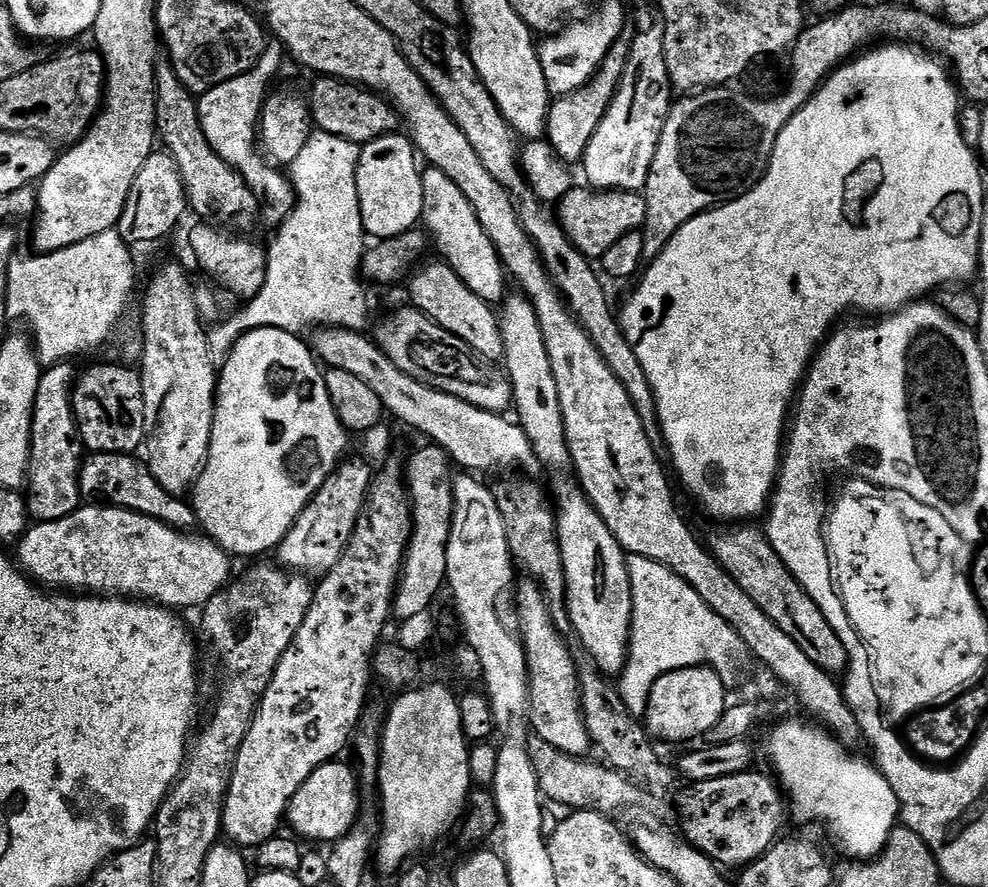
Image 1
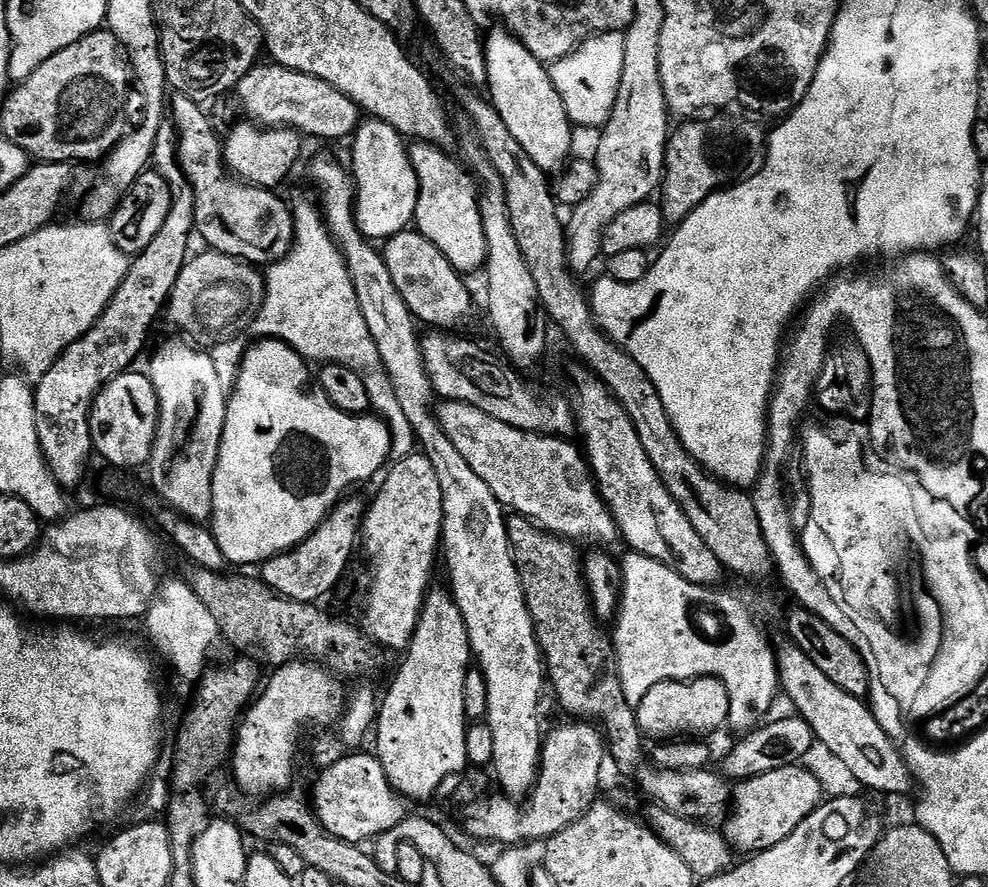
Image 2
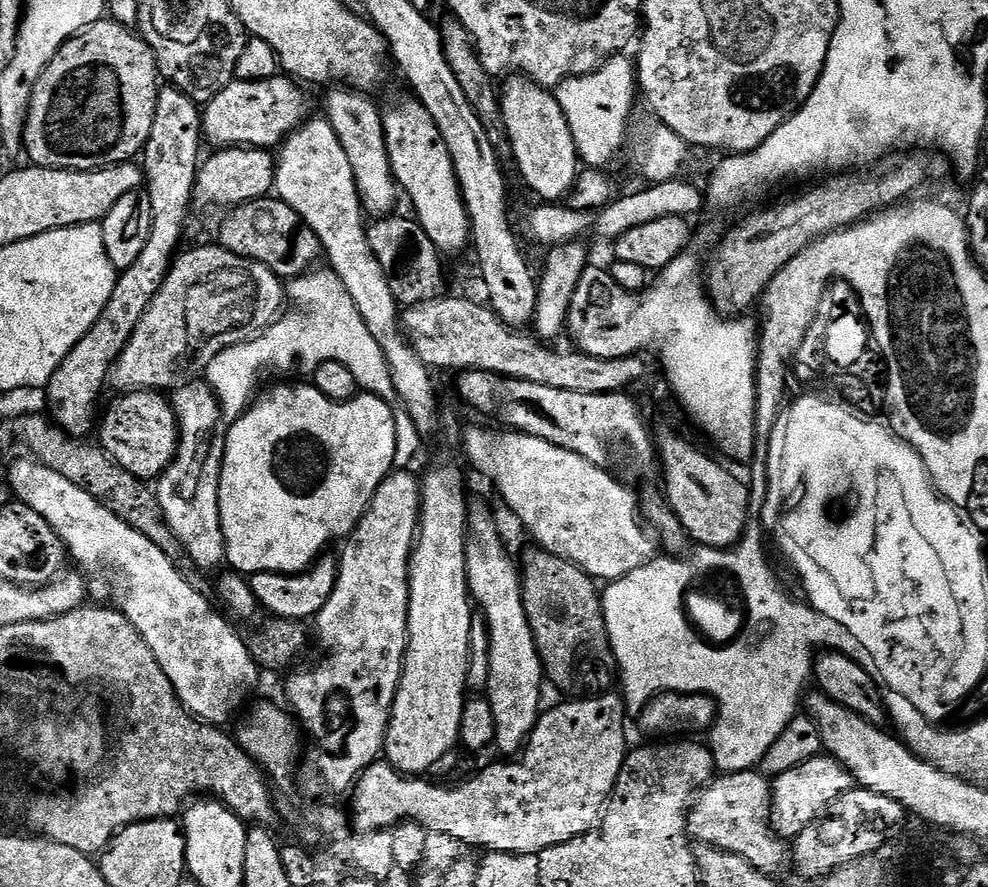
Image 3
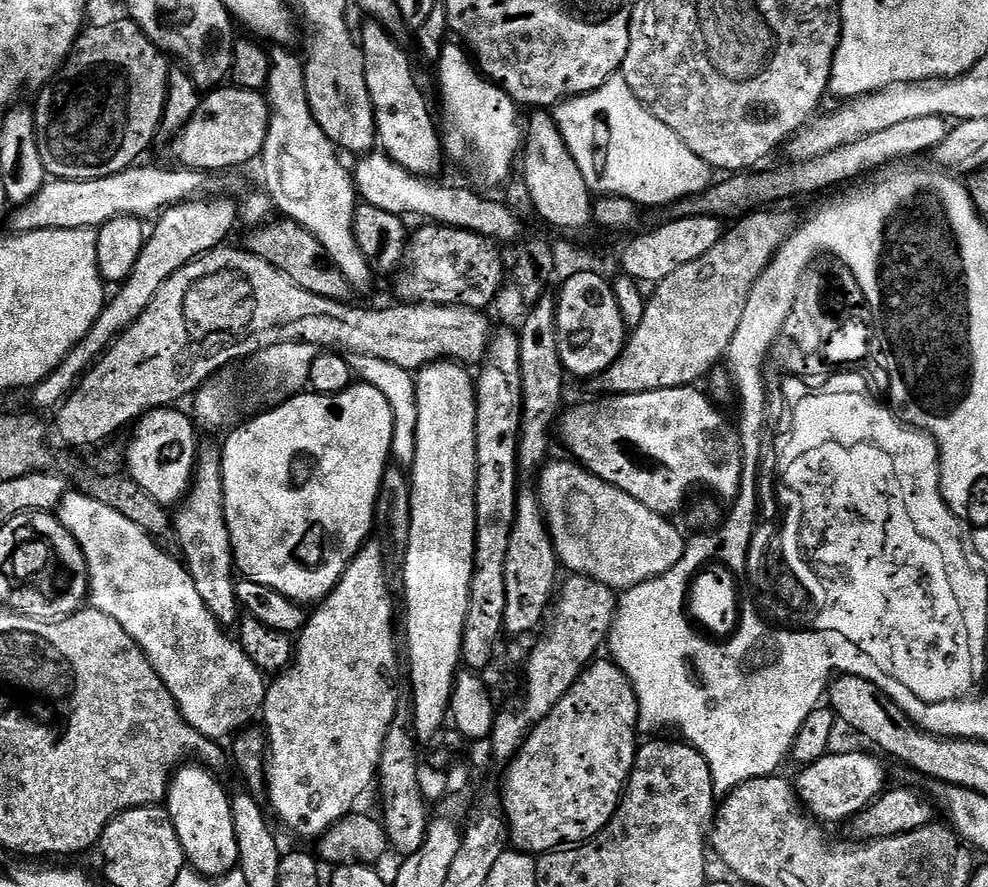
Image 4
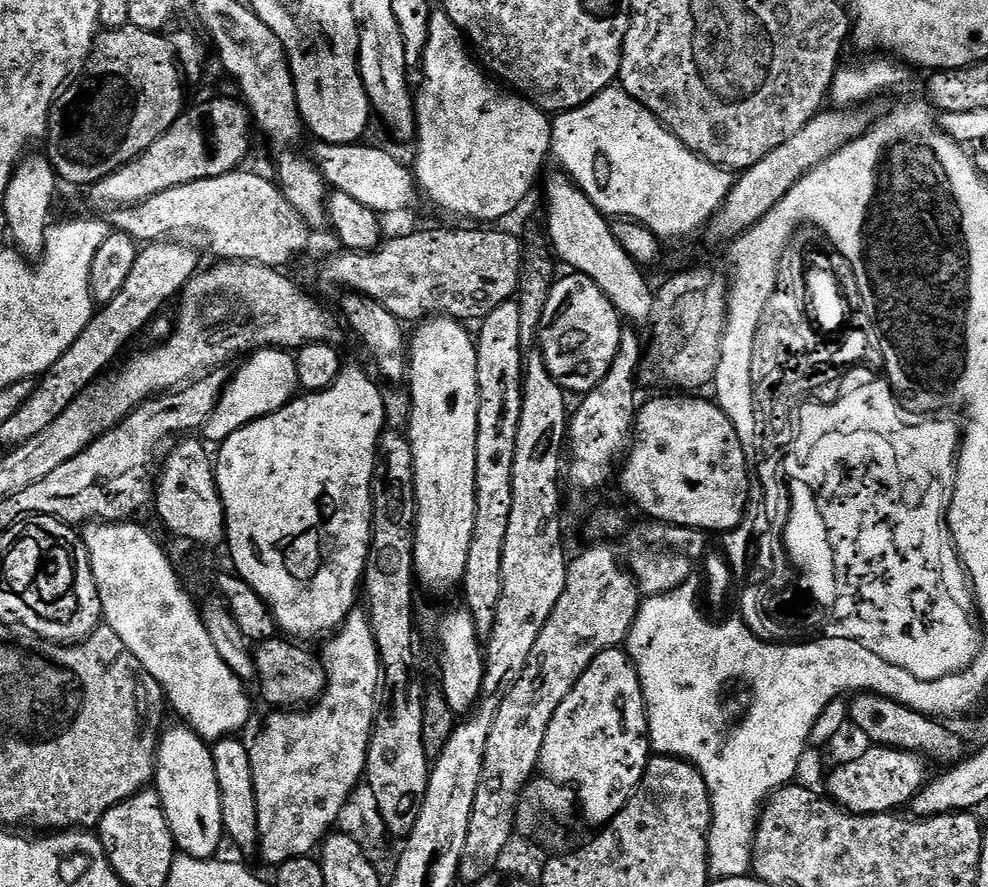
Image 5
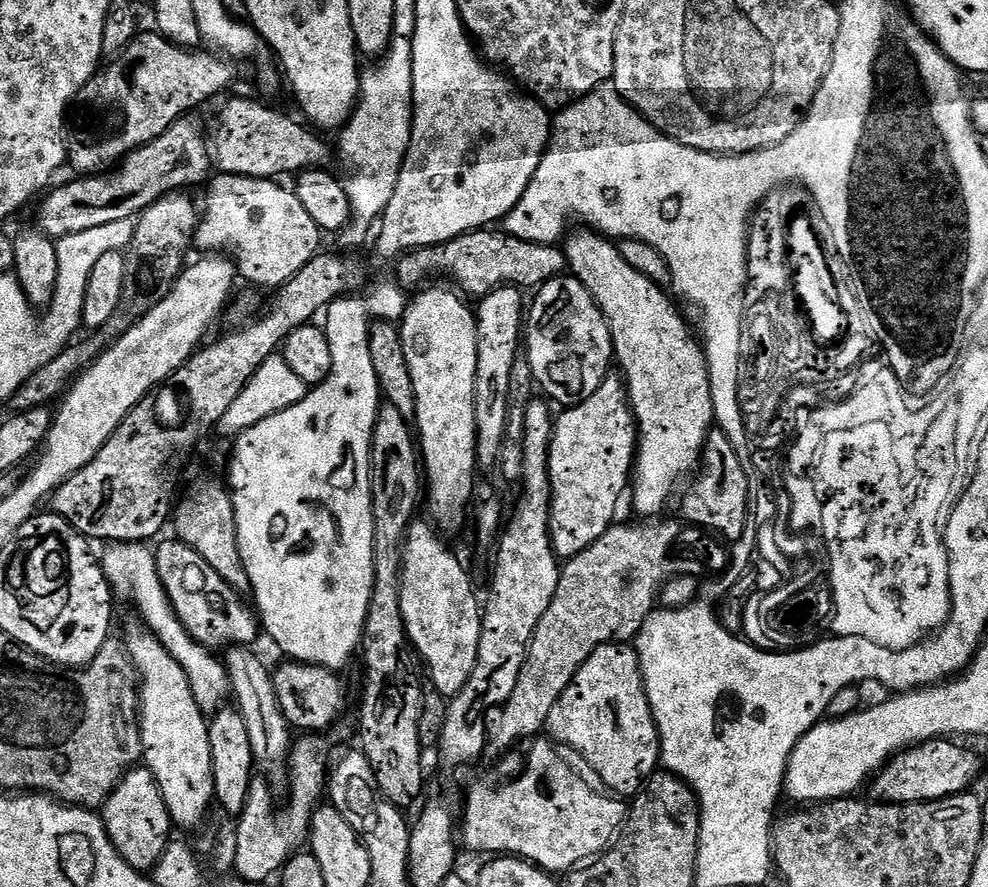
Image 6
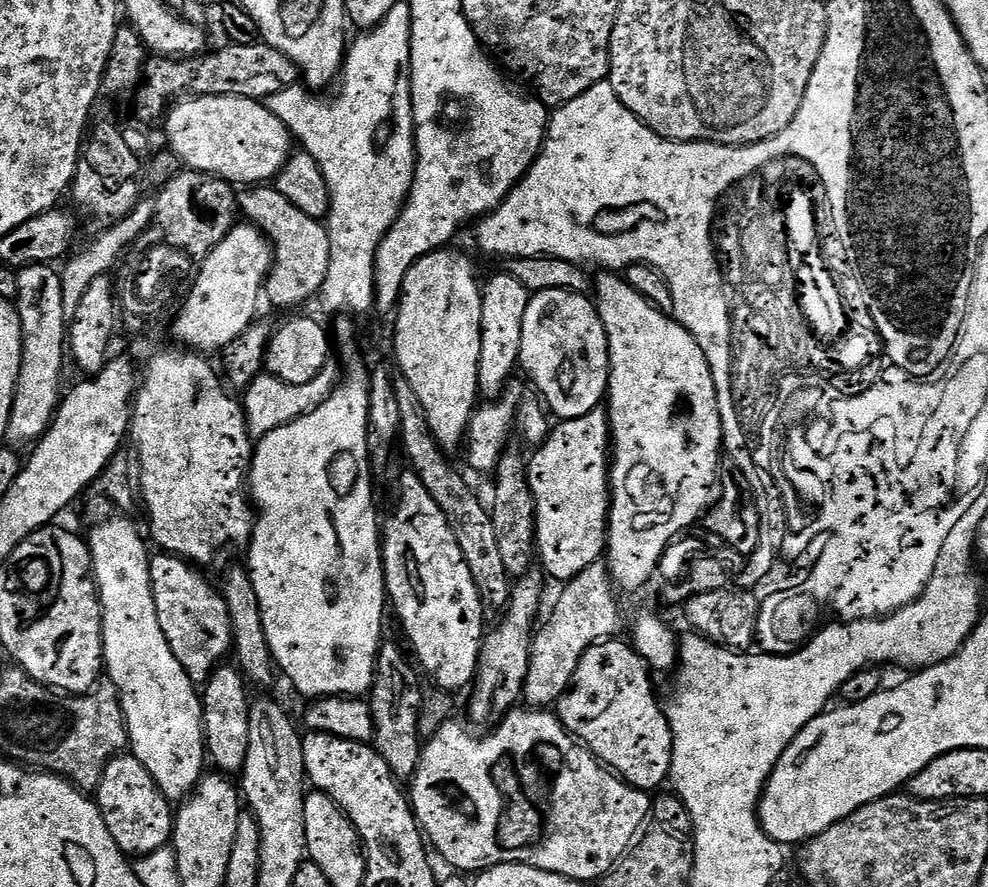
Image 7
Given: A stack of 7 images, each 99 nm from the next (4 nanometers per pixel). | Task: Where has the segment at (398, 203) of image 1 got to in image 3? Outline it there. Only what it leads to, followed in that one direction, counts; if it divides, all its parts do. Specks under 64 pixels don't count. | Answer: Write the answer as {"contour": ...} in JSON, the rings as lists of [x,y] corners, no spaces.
{"contour":[[[340,86],[328,96],[324,108],[326,119],[332,125],[334,134],[338,134],[338,142],[342,142],[342,150],[346,150],[346,158],[350,158],[350,170],[354,170],[354,178],[360,195],[360,207],[372,218],[387,218],[393,215],[396,204],[398,185],[396,176],[386,150],[386,134],[381,109],[371,95],[347,87]]]}

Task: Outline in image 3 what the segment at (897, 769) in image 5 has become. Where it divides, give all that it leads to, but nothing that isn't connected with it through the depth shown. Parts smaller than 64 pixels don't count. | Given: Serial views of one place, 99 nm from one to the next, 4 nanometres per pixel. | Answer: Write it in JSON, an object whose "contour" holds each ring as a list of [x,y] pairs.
{"contour":[[[827,754],[815,756],[810,762],[798,766],[794,770],[786,770],[786,774],[775,777],[772,785],[772,806],[770,823],[781,838],[794,838],[806,830],[815,820],[821,819],[826,810],[852,791],[854,781],[852,775]]]}

